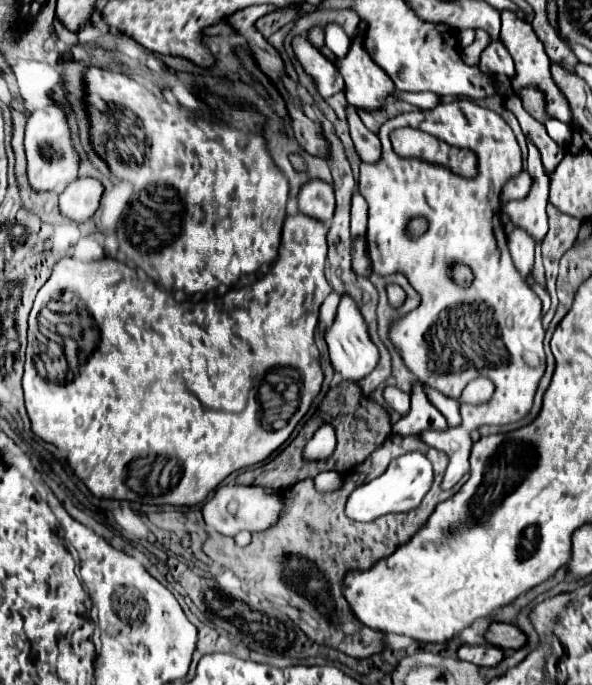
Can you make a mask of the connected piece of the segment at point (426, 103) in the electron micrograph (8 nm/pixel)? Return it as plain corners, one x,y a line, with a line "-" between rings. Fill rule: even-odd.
397,90
393,96
395,96
397,100
409,102
409,104
421,108
421,110
433,108
433,106
437,106
437,102
439,102
439,96
435,96
435,94
431,94
431,92
407,92
407,94
403,94
401,90

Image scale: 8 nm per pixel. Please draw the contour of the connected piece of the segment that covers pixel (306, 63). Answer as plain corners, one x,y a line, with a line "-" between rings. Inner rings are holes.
295,36
291,46
295,52
295,58
303,66
303,70
313,78
313,84
323,98
329,98
345,88
341,78
337,76
337,66
327,62
327,58
321,56
321,52
307,42
307,38

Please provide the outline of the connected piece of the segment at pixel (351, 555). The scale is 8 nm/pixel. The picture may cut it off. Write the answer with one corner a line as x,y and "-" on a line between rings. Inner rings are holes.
391,434
391,436
387,436
387,442
389,442
389,446
383,444
365,462
355,466
353,472
349,472
345,476
343,488
337,492
321,494
313,488
313,480
309,480
309,478
293,484
283,494
283,506
287,506
287,510
283,512
283,518
279,518
279,522
275,526
271,526
271,530
253,534
251,542
245,548
237,546
233,538
223,536
213,530
207,532
207,538
203,542
203,552
211,560
219,562
223,568
229,568
241,580
245,590
259,592
271,602
281,604
281,600
285,600
289,606
299,608
303,620
309,624
309,628
305,628
305,630
313,642
331,646
331,648
341,650
353,658
369,658
371,654
381,652
383,642
381,642
381,632
375,632
375,630
363,626
353,616
347,600
343,598
341,582
343,582
345,572
347,570
367,570
377,560
395,552
397,546
405,544
417,532
419,524
423,524
427,520
427,516
433,512
435,504
439,504
441,500
447,500
451,496
439,488
445,466
449,462
447,454
419,442
419,438
415,438
415,436
403,438
403,436
-
411,450
419,450
425,456
429,456
433,470
435,470
431,490
425,494
423,502
415,510
409,510
403,514
385,514
383,518
377,518
375,522
367,522
367,524
349,520
343,514
349,494
357,486
379,476
389,466
389,462
393,458
407,454

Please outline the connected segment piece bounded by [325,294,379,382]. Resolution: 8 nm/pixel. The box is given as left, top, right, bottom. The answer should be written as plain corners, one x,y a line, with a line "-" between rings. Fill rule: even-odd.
341,294
341,302
337,308
337,316
333,326
327,330
325,334
327,344
331,346
331,358
333,358
333,368
339,370
347,380
361,380
363,376
367,376
377,360
379,360
379,352
377,346
371,342
369,334
367,334
367,324
357,308
357,304
353,302
353,298
349,294

